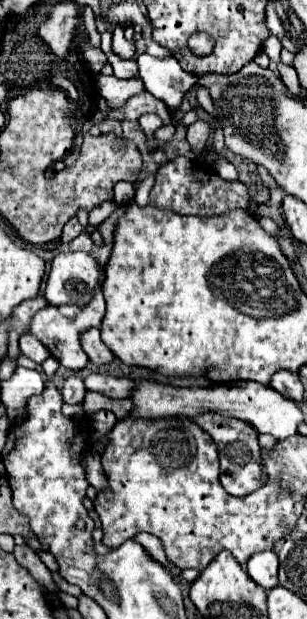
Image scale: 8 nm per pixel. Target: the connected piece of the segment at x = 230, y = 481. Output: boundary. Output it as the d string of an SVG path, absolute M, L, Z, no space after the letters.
M199 413L199 417L193 417L193 421L211 435L219 449L219 461L221 461L221 485L229 495L245 497L257 487L265 483L265 473L261 469L261 457L259 457L259 443L257 443L257 431L249 423L241 419L223 417L219 413Z

